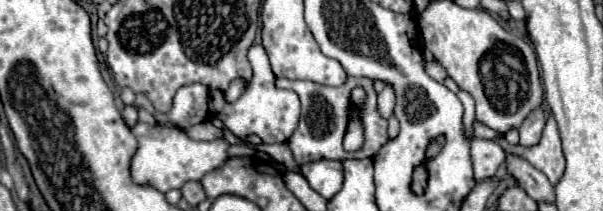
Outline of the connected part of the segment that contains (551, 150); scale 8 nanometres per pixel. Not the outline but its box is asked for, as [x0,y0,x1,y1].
[495,116,565,186]

